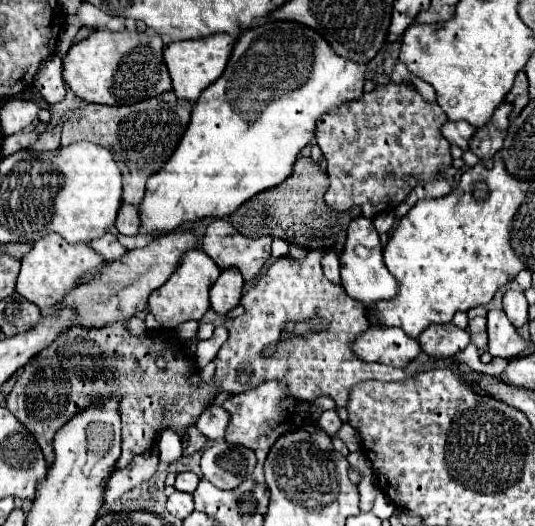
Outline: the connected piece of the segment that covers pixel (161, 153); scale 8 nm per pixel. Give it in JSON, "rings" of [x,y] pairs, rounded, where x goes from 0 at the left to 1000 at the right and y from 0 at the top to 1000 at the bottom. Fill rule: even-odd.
{"rings":[[[307,175],[299,183],[265,190],[250,202],[191,202],[161,198],[116,236],[116,278],[135,270],[176,270],[202,281],[228,327],[228,384],[258,392],[269,376],[273,342],[292,331],[307,308],[325,293],[355,228],[359,194],[329,186],[329,179]]]}

